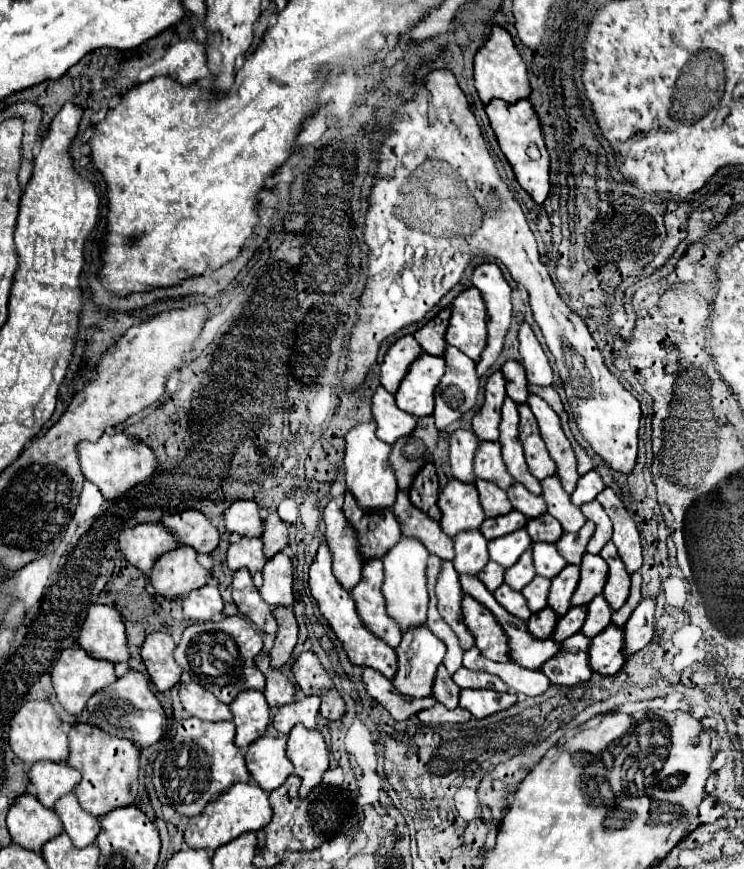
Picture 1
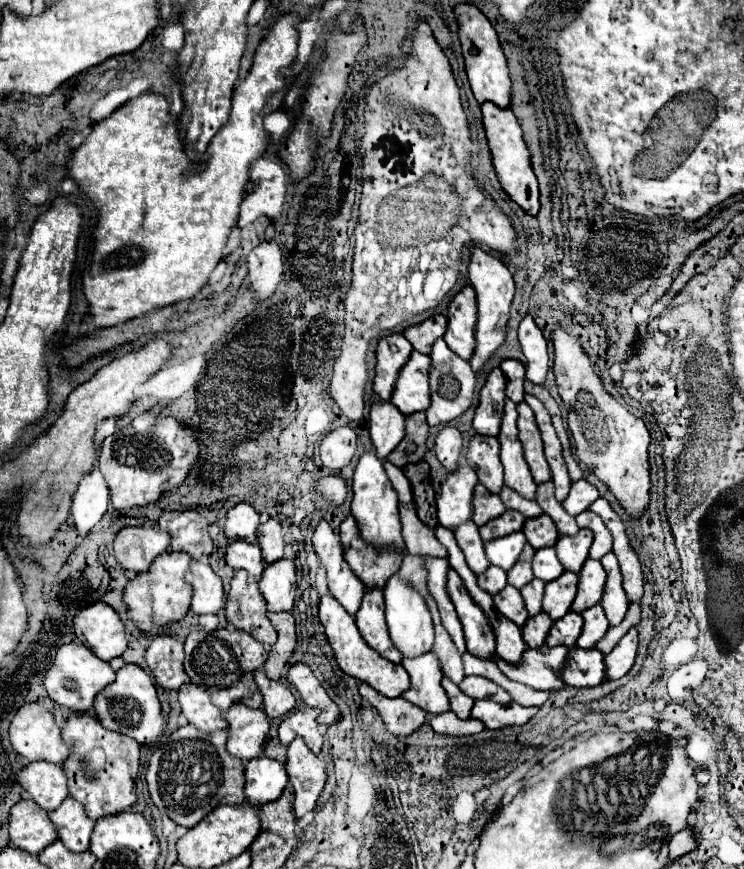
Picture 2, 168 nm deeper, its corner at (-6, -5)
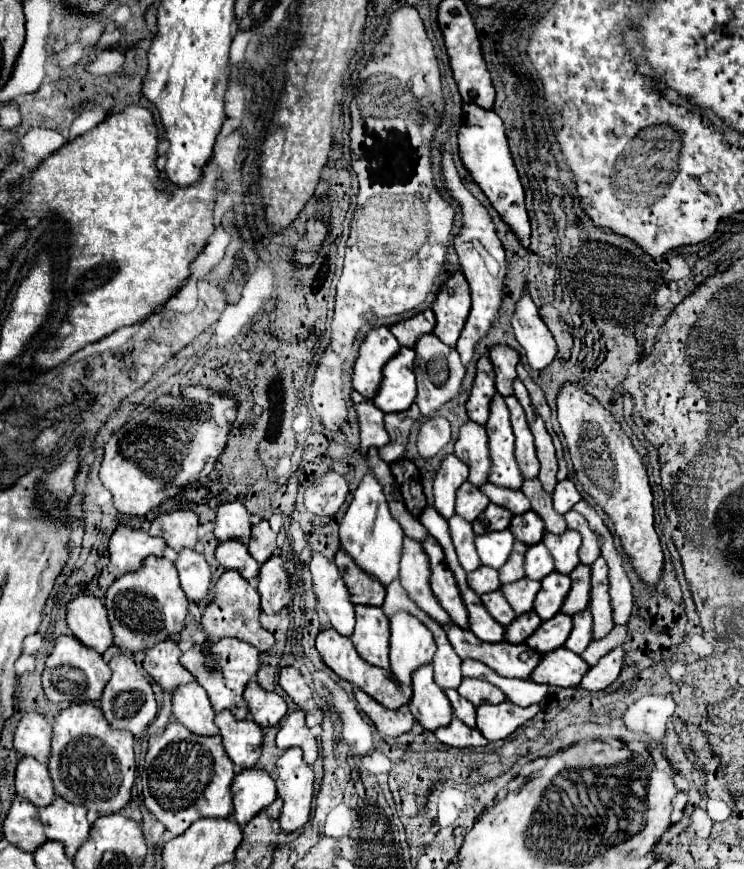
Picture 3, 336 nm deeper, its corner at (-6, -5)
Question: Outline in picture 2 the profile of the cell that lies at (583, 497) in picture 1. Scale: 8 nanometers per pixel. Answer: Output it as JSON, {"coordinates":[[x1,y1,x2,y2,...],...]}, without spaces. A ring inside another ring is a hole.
{"coordinates":[[577,480,571,484,569,496,563,500,563,508,571,514,577,516,579,512,587,510,593,500,599,498,599,492,595,486,591,486,587,480]]}

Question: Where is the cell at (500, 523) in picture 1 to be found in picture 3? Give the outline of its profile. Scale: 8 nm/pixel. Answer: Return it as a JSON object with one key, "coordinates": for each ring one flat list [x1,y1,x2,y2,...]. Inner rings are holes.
{"coordinates":[[489,504,487,510,473,522,475,534,489,534,497,530,507,530,513,520,513,514,507,508,499,508,497,504]]}

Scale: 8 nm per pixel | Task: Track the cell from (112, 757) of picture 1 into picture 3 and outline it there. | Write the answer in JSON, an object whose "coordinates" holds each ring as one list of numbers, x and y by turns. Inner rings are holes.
{"coordinates":[[71,704,61,710,53,722,53,742,49,772,55,792,73,804,87,808,87,820,93,824,99,816,119,812,131,798,135,780,133,734,111,730,101,708,93,704]]}

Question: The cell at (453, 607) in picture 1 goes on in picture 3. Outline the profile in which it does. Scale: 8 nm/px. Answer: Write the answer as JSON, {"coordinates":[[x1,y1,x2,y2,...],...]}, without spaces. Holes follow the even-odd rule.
{"coordinates":[[405,538,399,578,407,594,417,602,421,610,425,610,431,618,435,618,443,626,453,624,447,612,439,608,439,600,431,596,431,564,427,564,427,554,423,552,421,542]]}

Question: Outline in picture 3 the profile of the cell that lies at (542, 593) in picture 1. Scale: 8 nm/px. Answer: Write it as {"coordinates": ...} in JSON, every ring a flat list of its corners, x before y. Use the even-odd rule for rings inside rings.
{"coordinates":[[521,578,519,582,501,586,507,602,513,606,513,610,517,614,533,610,533,602,535,602,535,596,537,596,539,588,541,588,541,582,529,580,529,578]]}

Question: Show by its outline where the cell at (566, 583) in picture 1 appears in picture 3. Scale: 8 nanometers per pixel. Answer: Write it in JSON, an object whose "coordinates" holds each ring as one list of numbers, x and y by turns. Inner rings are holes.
{"coordinates":[[551,572,541,580,541,590,533,604,533,610,541,616,541,620,549,620,559,612,559,608,563,606,563,600,567,598,569,588,571,588,569,576,559,572]]}

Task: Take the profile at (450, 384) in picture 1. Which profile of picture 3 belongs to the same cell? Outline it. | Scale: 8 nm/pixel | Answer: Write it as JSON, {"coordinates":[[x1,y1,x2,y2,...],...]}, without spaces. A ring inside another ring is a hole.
{"coordinates":[[435,334,421,336,415,344,415,374,417,374,417,406,425,418,431,418,433,412,437,412,443,404,457,398,461,392,461,382,465,378,465,366,461,364,459,354,445,346]]}

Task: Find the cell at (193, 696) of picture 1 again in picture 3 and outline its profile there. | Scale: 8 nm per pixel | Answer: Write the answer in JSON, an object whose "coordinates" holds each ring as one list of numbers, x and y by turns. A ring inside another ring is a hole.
{"coordinates":[[197,682,179,686,173,692,173,716,195,734,201,736,219,734,213,722,215,710,209,704,207,692]]}

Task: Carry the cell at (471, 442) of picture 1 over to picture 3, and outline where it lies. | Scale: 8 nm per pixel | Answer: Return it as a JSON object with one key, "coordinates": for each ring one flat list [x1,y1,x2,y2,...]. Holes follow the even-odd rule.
{"coordinates":[[437,416,421,426,417,448,423,458,433,458,447,446,447,442,451,442,451,426,445,418]]}

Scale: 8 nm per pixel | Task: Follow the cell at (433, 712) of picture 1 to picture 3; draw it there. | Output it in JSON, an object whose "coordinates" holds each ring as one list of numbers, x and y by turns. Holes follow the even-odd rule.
{"coordinates":[[453,718,449,726,435,730,435,736,449,746,467,748,467,746,485,746,487,738,477,728,467,728,459,718]]}

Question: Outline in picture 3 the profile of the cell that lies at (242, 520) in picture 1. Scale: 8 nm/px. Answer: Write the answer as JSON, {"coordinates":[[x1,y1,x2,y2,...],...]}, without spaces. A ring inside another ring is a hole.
{"coordinates":[[227,502,219,506,215,536,219,542,239,540,247,544,247,540,251,538,251,514,241,502]]}

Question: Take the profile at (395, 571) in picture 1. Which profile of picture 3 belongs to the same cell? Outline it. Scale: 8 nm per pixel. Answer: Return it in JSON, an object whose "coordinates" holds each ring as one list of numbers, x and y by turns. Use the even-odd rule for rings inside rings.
{"coordinates":[[395,612,391,618,391,672,401,684,411,684,411,674,433,660,435,640,421,620,409,612]]}

